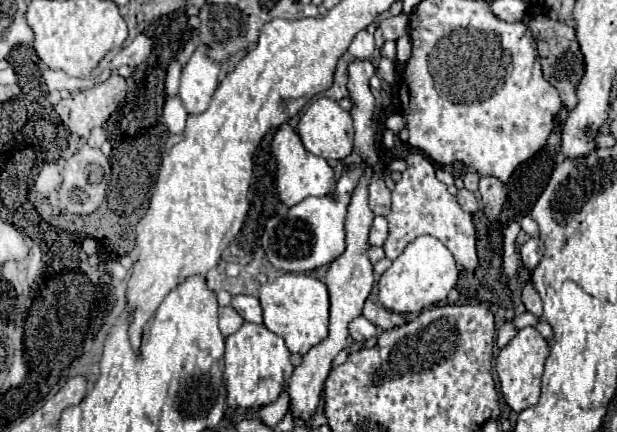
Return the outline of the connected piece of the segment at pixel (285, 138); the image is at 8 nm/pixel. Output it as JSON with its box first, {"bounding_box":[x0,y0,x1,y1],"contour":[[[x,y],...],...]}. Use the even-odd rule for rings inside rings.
{"bounding_box":[272,124,334,206],"contour":[[[282,124],[272,140],[272,152],[278,162],[278,196],[286,206],[298,204],[308,196],[328,196],[334,192],[334,172],[328,162],[320,156],[314,156],[302,146],[300,136],[290,124]]]}

